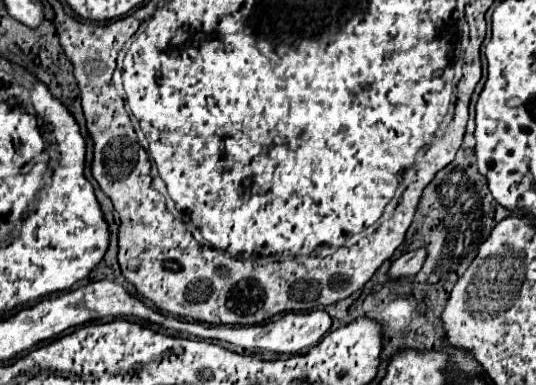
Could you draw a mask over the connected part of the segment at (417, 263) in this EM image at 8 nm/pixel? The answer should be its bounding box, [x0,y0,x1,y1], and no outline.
[390,248,428,278]

